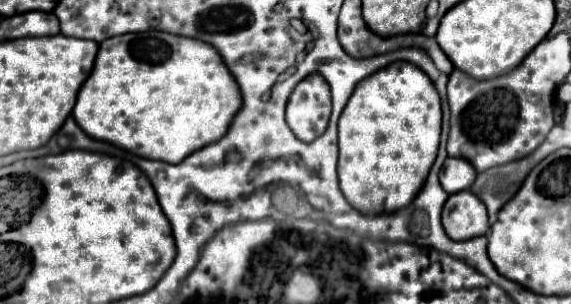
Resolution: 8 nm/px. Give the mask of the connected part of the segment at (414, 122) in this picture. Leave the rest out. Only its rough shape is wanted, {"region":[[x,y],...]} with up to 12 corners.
{"region":[[393,62],[339,118],[339,186],[363,214],[417,196],[441,102]]}

